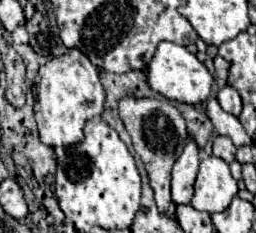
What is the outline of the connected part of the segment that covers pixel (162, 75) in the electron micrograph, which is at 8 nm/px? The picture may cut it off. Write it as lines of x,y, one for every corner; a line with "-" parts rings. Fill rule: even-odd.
162,41
156,47
156,53
152,57
152,61
148,63
148,67
144,69
146,73
146,83
150,85
152,91
164,95
166,99
174,99
180,103
188,103
188,105
198,105
204,103
210,95
214,77
212,73
204,67
204,63
200,63
196,59
196,55
192,55
184,45
176,45
170,41

